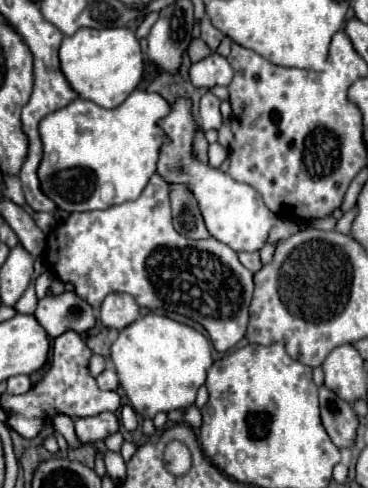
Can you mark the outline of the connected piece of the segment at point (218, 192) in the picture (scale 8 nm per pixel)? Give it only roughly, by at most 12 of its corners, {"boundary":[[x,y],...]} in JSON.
{"boundary":[[177,99],[157,173],[193,189],[211,237],[261,251],[277,223],[261,195],[195,161],[197,119]]}

